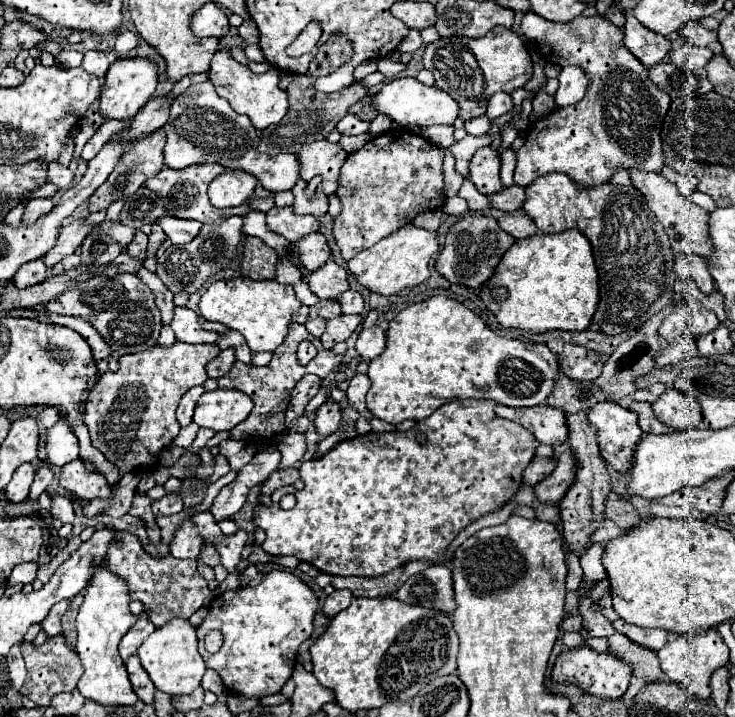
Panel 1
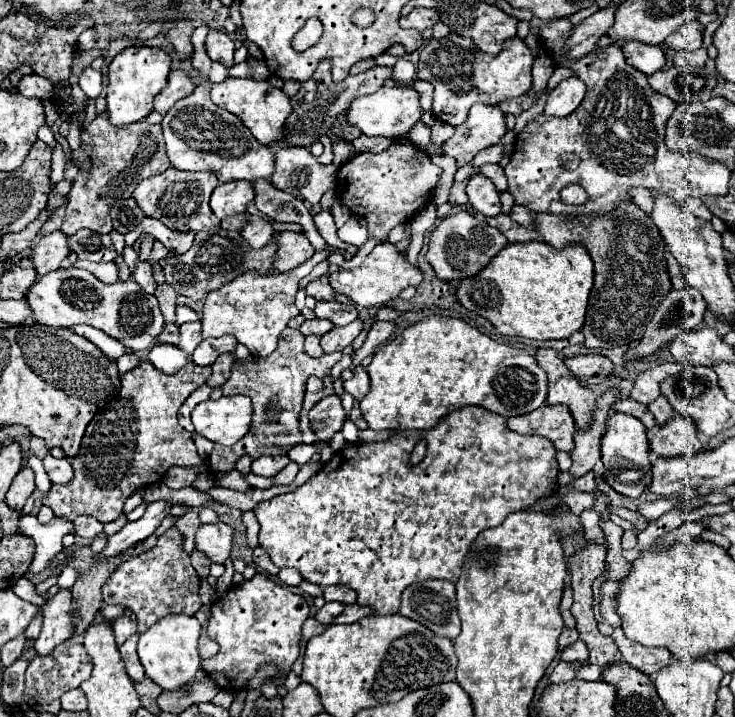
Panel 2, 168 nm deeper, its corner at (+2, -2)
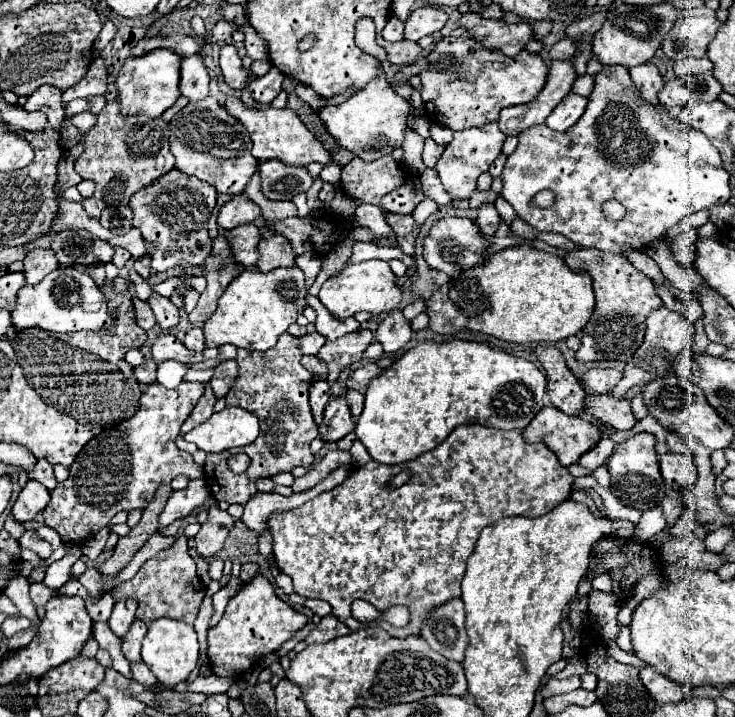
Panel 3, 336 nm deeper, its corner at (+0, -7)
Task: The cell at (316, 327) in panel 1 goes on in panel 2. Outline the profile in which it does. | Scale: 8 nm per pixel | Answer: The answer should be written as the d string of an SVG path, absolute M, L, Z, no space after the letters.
M308 335L306 341L304 341L304 351L306 351L310 357L320 357L320 355L324 355L324 351L322 351L322 347L320 347L320 337Z

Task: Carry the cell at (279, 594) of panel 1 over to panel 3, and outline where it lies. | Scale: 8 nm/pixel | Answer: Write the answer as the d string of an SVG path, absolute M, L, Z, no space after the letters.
M254 576L252 582L244 584L242 590L230 598L220 622L208 630L208 658L212 672L222 678L238 680L256 666L262 656L276 652L296 630L304 628L306 622L308 618L302 612L296 612L276 596L272 584L264 576Z

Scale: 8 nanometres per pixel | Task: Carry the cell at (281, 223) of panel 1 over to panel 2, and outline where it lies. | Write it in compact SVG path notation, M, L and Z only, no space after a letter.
M248 215L248 219L246 219L240 233L242 233L242 237L248 241L248 245L252 249L260 249L272 239L274 231L272 231L272 223L268 223L264 217Z

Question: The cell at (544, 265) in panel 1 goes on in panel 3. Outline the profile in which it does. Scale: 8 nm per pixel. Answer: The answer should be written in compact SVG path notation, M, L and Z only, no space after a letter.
M530 246L504 248L492 254L482 266L462 272L450 284L438 288L428 302L430 328L442 335L455 335L464 330L478 330L506 342L556 342L576 336L590 320L594 310L594 290L586 272L570 270L562 258Z

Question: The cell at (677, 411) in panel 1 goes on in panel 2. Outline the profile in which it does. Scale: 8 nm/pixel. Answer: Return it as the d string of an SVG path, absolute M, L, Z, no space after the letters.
M674 415L672 423L666 423L664 429L656 431L656 435L650 439L650 449L662 459L692 455L702 449L702 443L696 435L696 425L692 425L690 419L680 419L680 415Z

